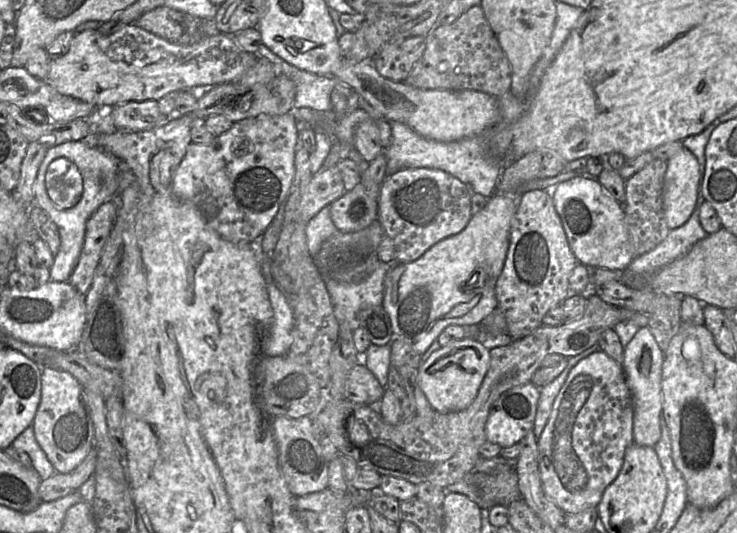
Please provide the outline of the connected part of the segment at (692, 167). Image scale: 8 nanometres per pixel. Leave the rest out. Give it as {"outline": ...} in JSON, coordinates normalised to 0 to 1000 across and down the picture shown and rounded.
{"outline":[[[927,278],[905,302],[901,334],[901,400],[909,432],[927,424],[940,402],[950,364],[950,310],[944,293]]]}

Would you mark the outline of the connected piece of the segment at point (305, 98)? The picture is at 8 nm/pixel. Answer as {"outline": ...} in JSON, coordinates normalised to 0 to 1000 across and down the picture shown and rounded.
{"outline":[[[358,83],[349,101],[364,111],[373,126],[374,141],[384,141],[402,159],[399,203],[418,203],[427,208],[449,208],[449,174],[461,156],[457,148],[422,139],[398,126],[368,98]]]}

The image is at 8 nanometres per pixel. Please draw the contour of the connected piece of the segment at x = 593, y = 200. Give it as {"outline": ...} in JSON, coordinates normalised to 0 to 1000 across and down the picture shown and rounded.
{"outline":[[[780,330],[760,341],[749,356],[749,371],[784,493],[829,508],[852,503],[862,482],[848,420],[847,386],[821,358],[810,334]]]}

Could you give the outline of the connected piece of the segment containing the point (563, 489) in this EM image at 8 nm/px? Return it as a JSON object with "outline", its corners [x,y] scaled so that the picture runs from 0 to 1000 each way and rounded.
{"outline":[[[818,659],[780,685],[758,734],[744,792],[729,824],[734,902],[741,929],[765,961],[810,951],[821,917],[836,899],[851,841],[859,831],[859,749],[845,690]]]}

